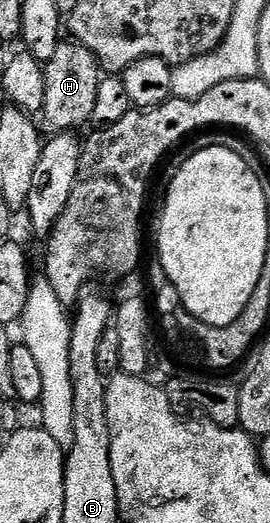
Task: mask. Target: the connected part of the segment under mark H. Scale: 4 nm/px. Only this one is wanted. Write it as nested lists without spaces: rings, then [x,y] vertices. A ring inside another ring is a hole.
[[[63,42],[52,56],[43,64],[45,70],[45,107],[43,109],[43,117],[45,116],[44,127],[50,128],[53,134],[69,134],[80,124],[89,124],[93,119],[93,111],[95,110],[95,93],[99,91],[99,82],[103,75],[103,69],[98,64],[97,59],[91,54],[91,50],[87,50],[81,44],[76,42]]]

